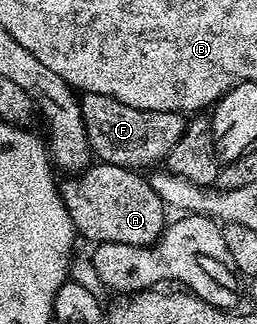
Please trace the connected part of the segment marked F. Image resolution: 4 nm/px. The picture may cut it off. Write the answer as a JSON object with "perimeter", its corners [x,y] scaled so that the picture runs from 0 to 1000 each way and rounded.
{"perimeter":[[[335,287],[311,299],[319,380],[335,392],[342,454],[401,506],[455,509],[479,522],[560,528],[572,509],[634,500],[677,466],[677,441],[708,429],[724,361],[661,343],[553,343],[537,330],[490,330],[459,306]]]}

